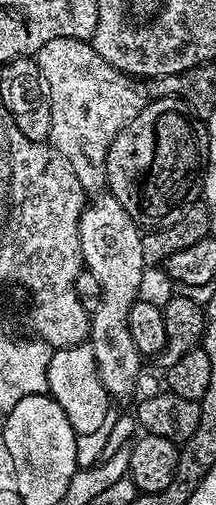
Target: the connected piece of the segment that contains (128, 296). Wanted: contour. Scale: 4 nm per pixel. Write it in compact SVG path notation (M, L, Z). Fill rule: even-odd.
M100 194L85 207L80 216L78 234L82 246L84 268L98 280L100 301L91 313L88 340L94 350L102 386L113 401L124 400L136 388L142 357L134 338L130 338L128 315L130 306L141 295L146 265L142 254L142 229L126 214L123 206L111 194Z

